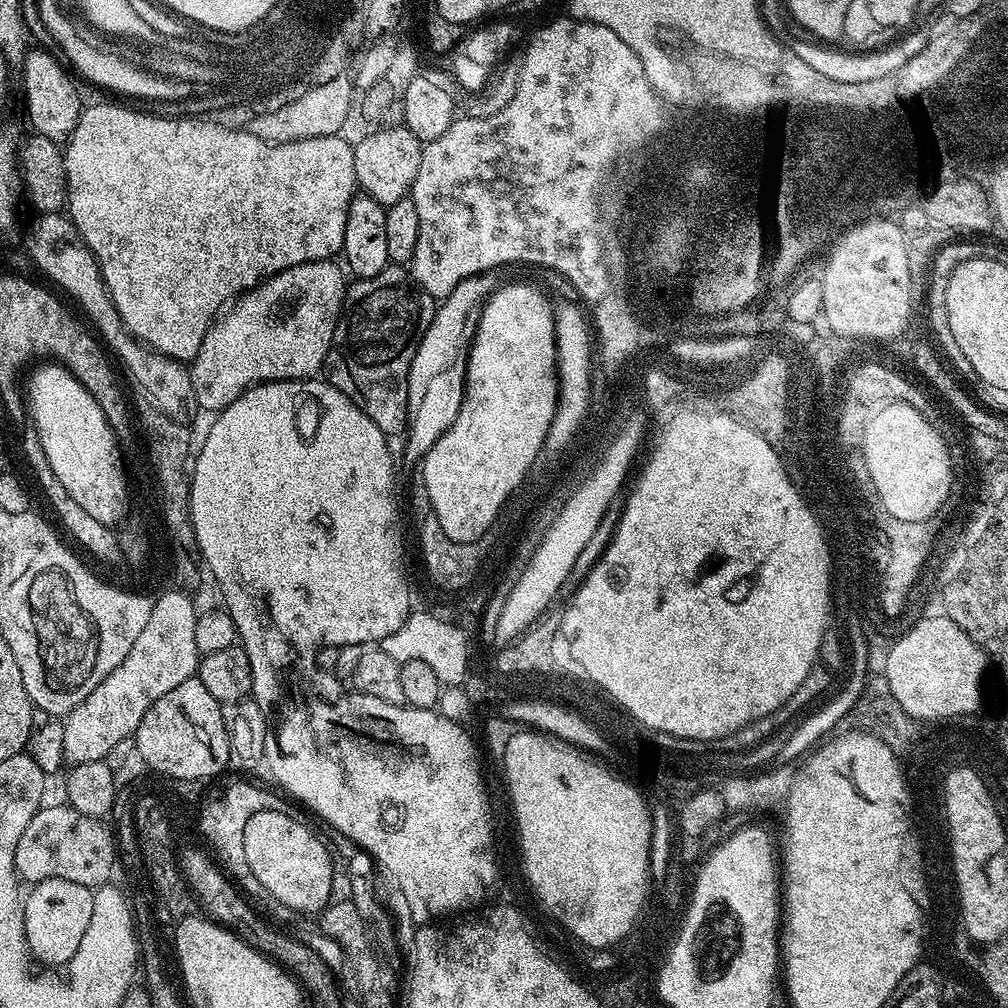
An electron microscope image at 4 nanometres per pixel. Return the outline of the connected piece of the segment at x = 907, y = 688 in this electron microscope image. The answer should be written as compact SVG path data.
M942 615L936 618L921 618L908 633L904 635L897 635L897 640L890 644L887 649L888 657L886 658L886 666L883 673L883 679L888 679L887 691L898 702L898 706L902 706L902 710L906 710L912 717L919 716L948 716L952 712L968 712L968 708L976 708L976 700L982 696L982 689L980 683L984 680L984 652L985 649L981 645L975 644L972 639L964 633L963 630L956 623L952 621L949 616Z

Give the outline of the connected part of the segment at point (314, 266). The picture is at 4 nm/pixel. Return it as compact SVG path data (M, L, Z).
M315 260L282 270L245 292L209 327L198 354L190 361L192 389L201 409L216 414L233 404L246 388L254 384L263 384L266 380L306 380L323 369L324 360L332 351L336 321L345 307L346 272L337 264L332 260Z

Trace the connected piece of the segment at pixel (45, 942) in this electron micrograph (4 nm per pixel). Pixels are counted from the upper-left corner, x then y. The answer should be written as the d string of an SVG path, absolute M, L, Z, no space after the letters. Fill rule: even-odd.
M46 878L39 880L30 890L26 898L25 908L25 945L37 961L41 960L44 966L64 966L78 950L82 942L82 934L86 934L86 926L90 926L90 918L94 914L93 889L78 886L78 882L66 882L62 878Z

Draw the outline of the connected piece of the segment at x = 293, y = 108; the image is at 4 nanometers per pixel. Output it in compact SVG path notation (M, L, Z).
M340 75L325 85L314 86L294 102L288 103L280 110L272 110L268 114L261 114L252 124L254 135L262 138L267 144L289 144L306 138L322 138L335 136L341 131L340 127L348 120L348 111L353 111L352 84L347 75Z

